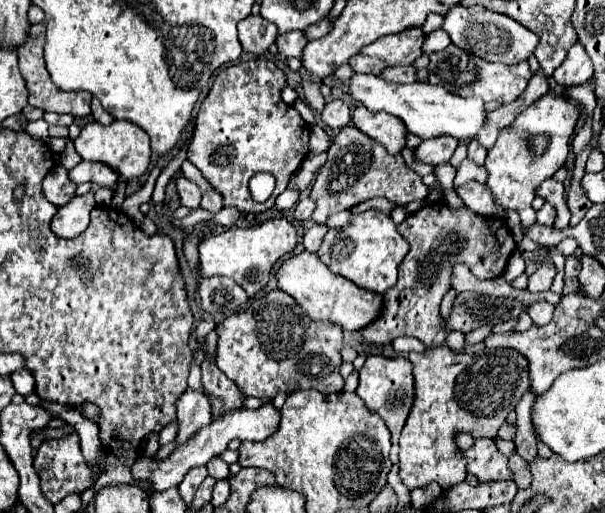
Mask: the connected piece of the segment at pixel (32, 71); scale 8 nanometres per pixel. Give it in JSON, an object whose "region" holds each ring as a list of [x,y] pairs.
{"region":[[[37,23],[29,27],[29,37],[25,41],[25,45],[17,51],[19,53],[19,69],[21,75],[25,77],[27,89],[29,89],[29,105],[39,107],[43,111],[55,111],[55,113],[71,113],[75,117],[87,117],[91,115],[91,93],[85,91],[61,91],[53,85],[49,71],[45,67],[45,59],[43,59],[43,45],[45,45],[45,25]]]}

